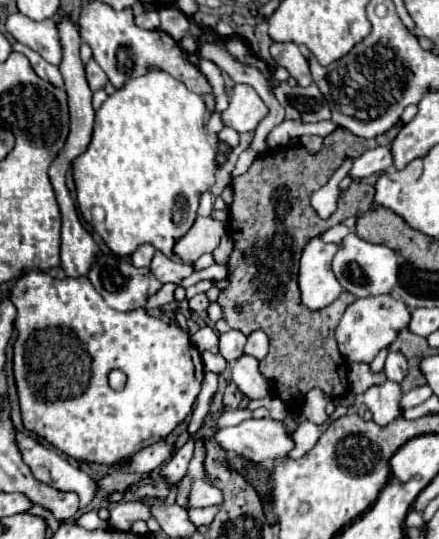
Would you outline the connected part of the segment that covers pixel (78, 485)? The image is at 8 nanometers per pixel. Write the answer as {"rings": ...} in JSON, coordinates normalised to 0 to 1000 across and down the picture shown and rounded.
{"rings":[[[36,803],[36,818],[55,859],[73,870],[73,881],[137,911],[169,911],[178,915],[187,941],[196,941],[219,915],[219,892],[205,889],[191,874],[164,866],[150,852],[141,852],[128,837],[105,833],[73,811],[55,803]]]}

